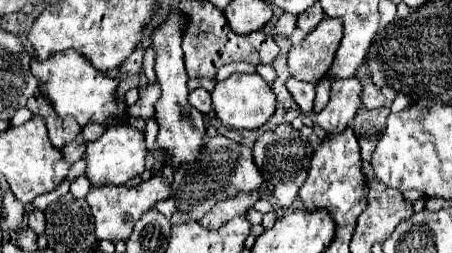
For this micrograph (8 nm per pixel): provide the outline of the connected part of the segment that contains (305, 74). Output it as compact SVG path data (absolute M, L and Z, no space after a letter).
M322 18L314 32L288 52L288 68L296 80L318 84L332 66L334 54L342 40L342 22L338 18Z

